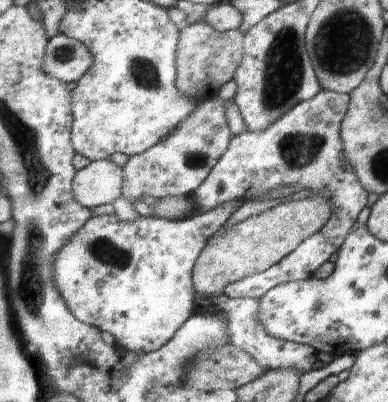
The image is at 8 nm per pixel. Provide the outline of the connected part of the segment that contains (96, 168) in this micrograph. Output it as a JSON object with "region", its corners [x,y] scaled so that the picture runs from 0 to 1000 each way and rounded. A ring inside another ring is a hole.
{"region":[[[291,398],[237,400],[204,428],[193,455],[196,490],[224,517],[245,522],[320,488],[322,420]]]}

